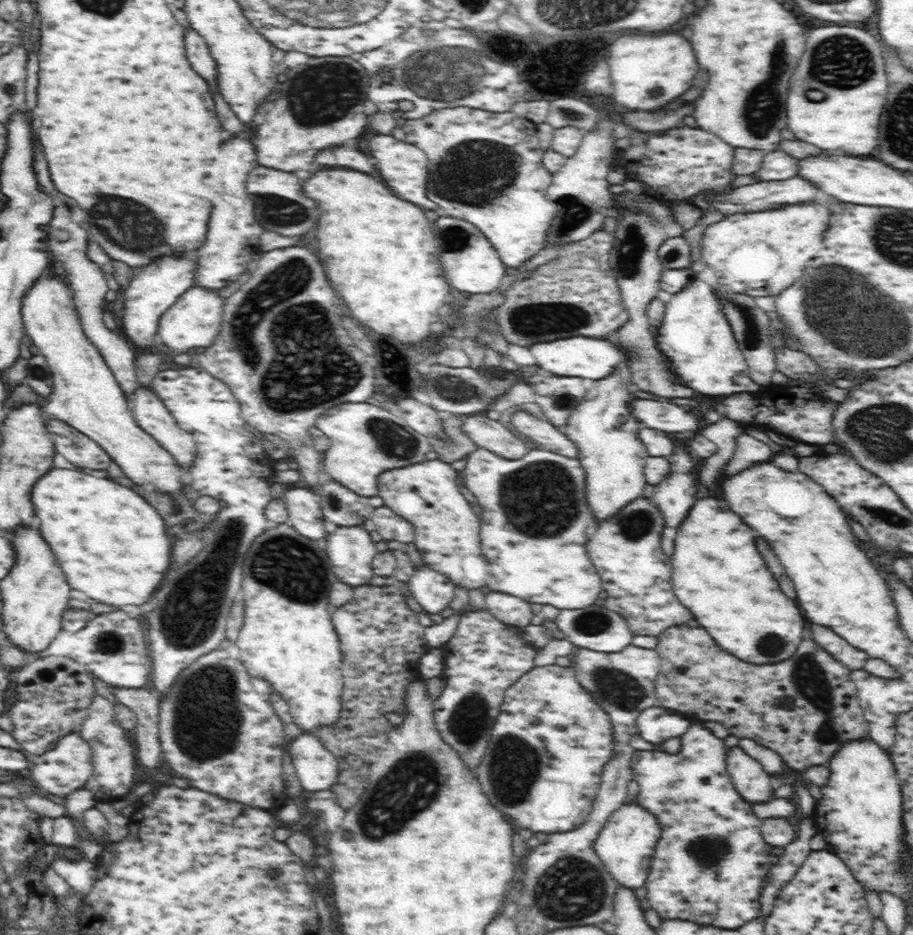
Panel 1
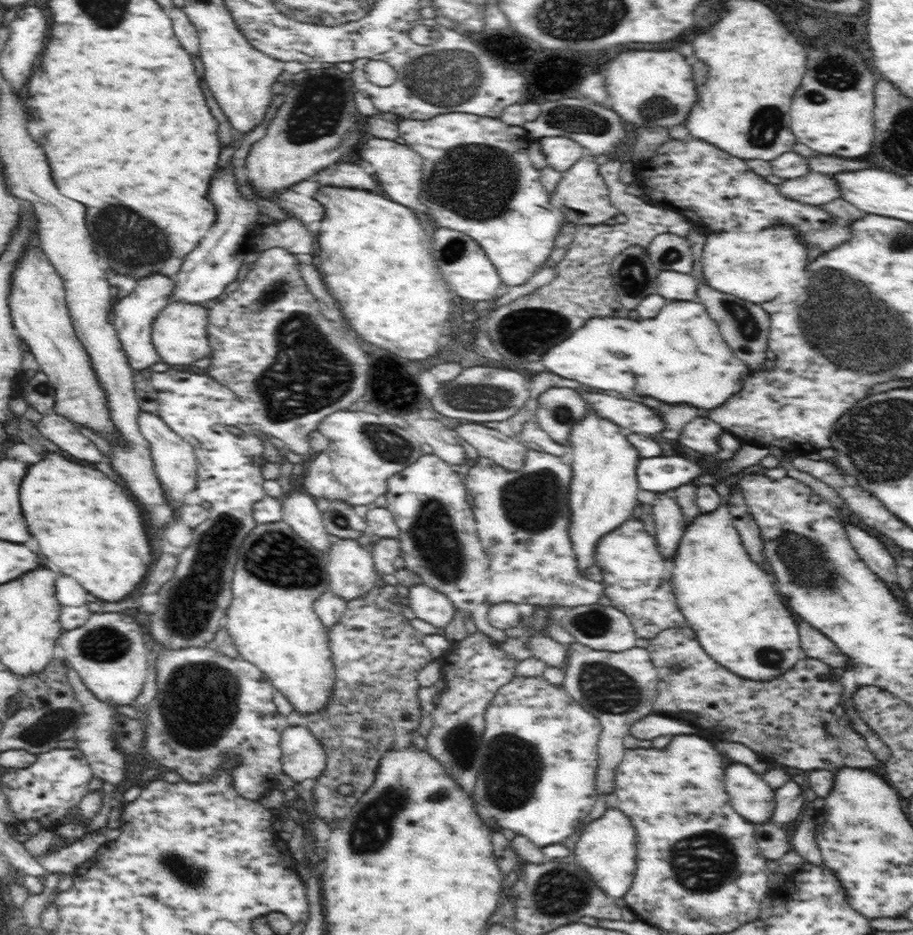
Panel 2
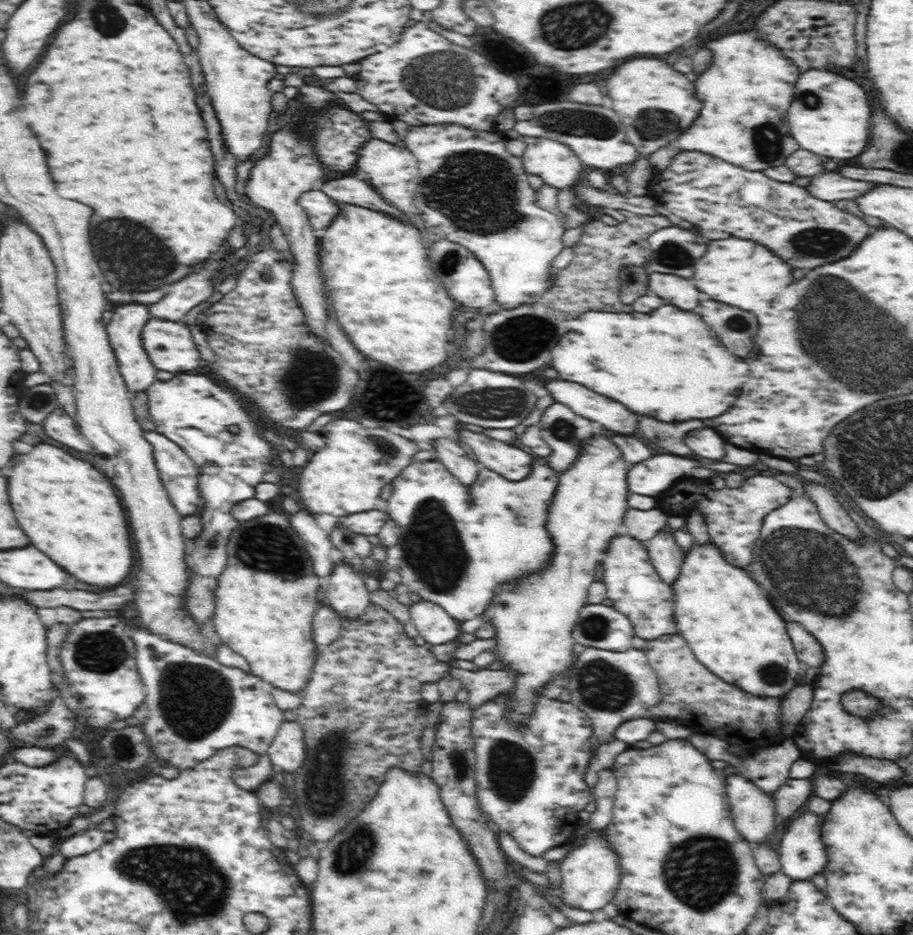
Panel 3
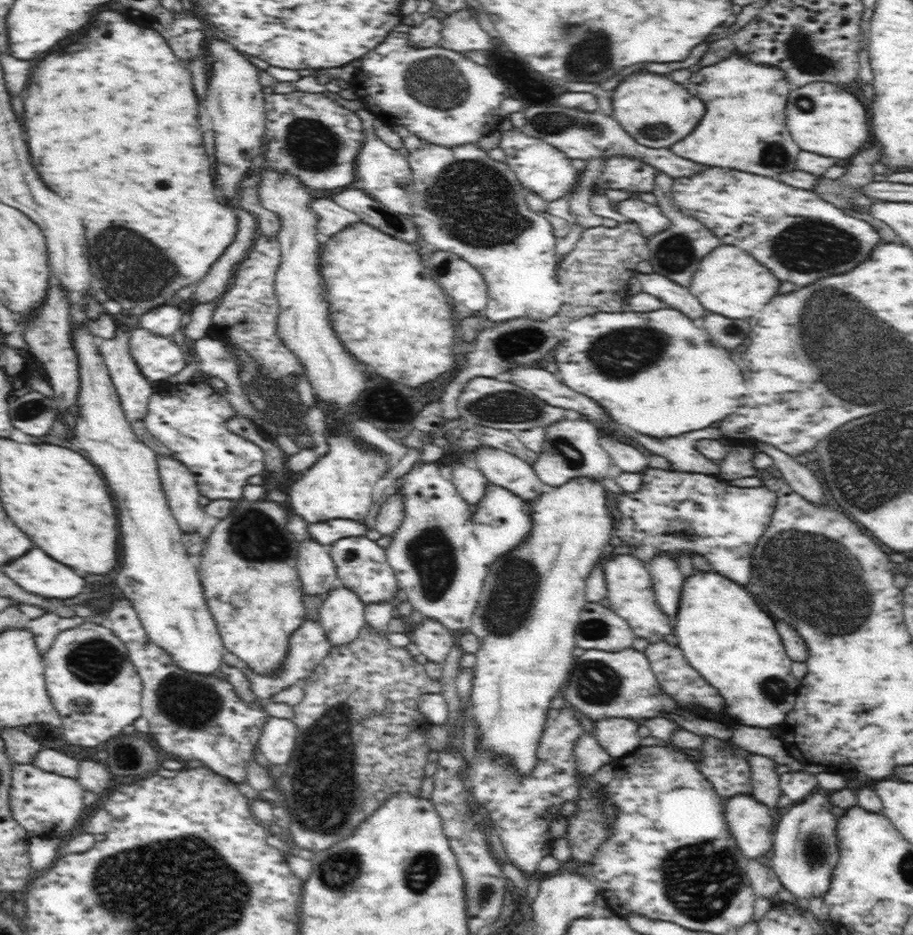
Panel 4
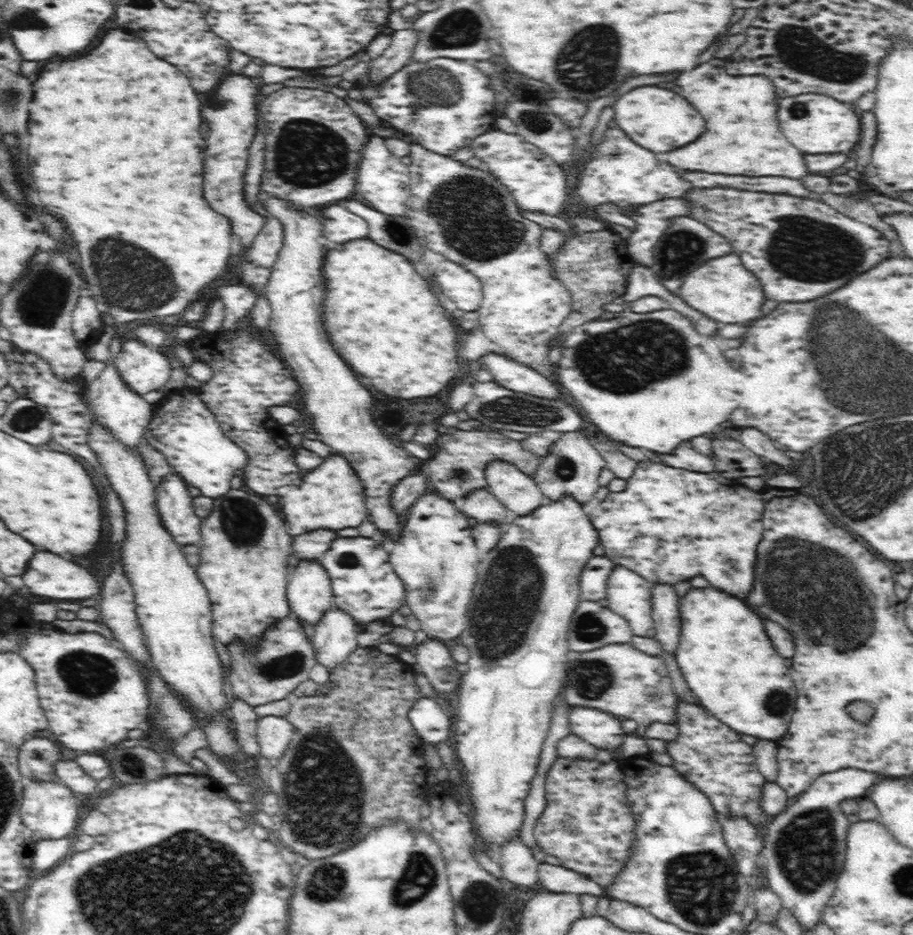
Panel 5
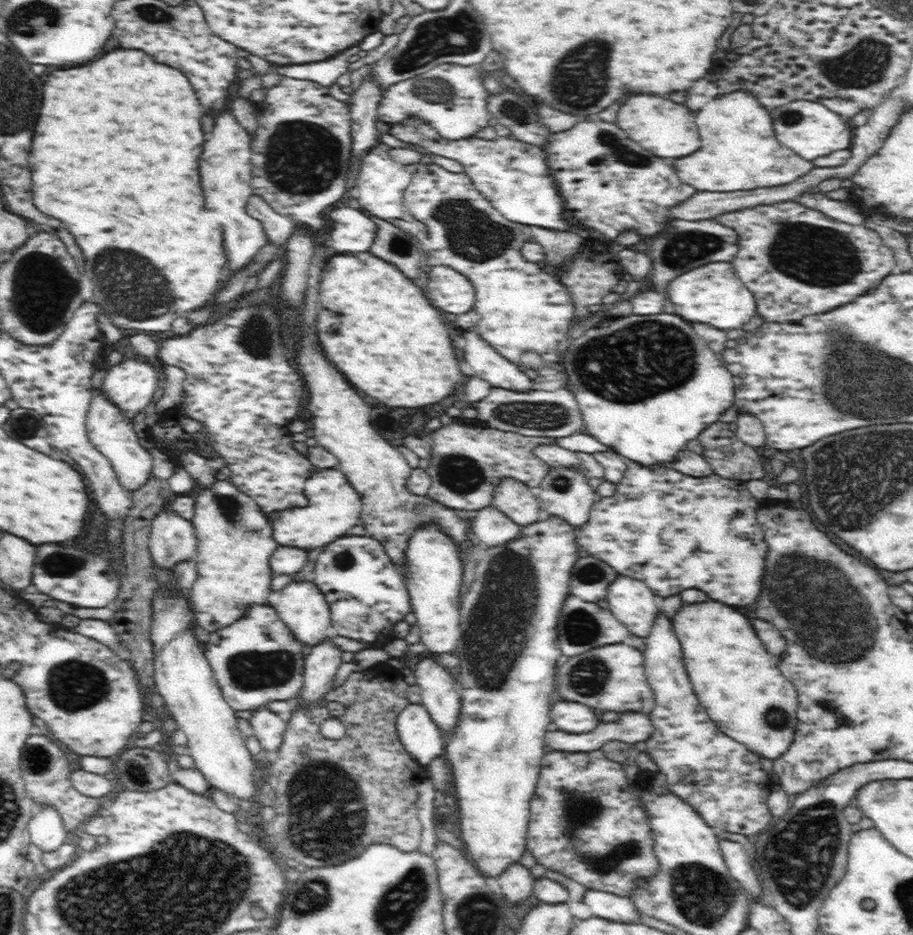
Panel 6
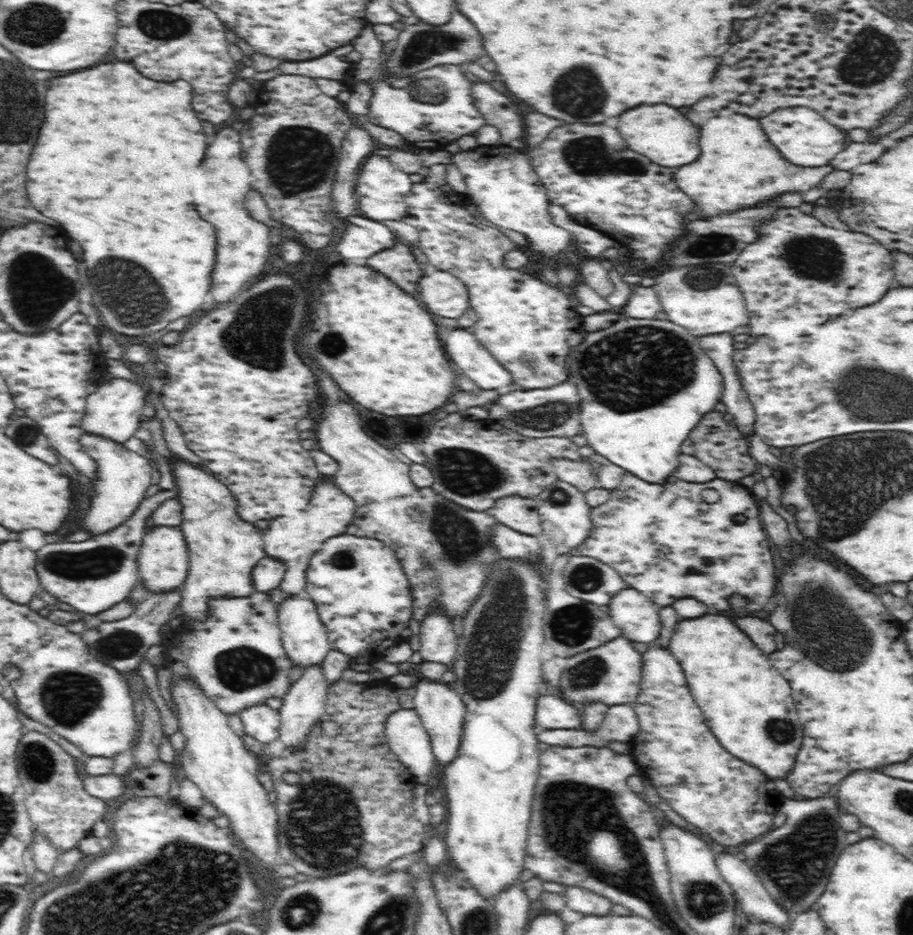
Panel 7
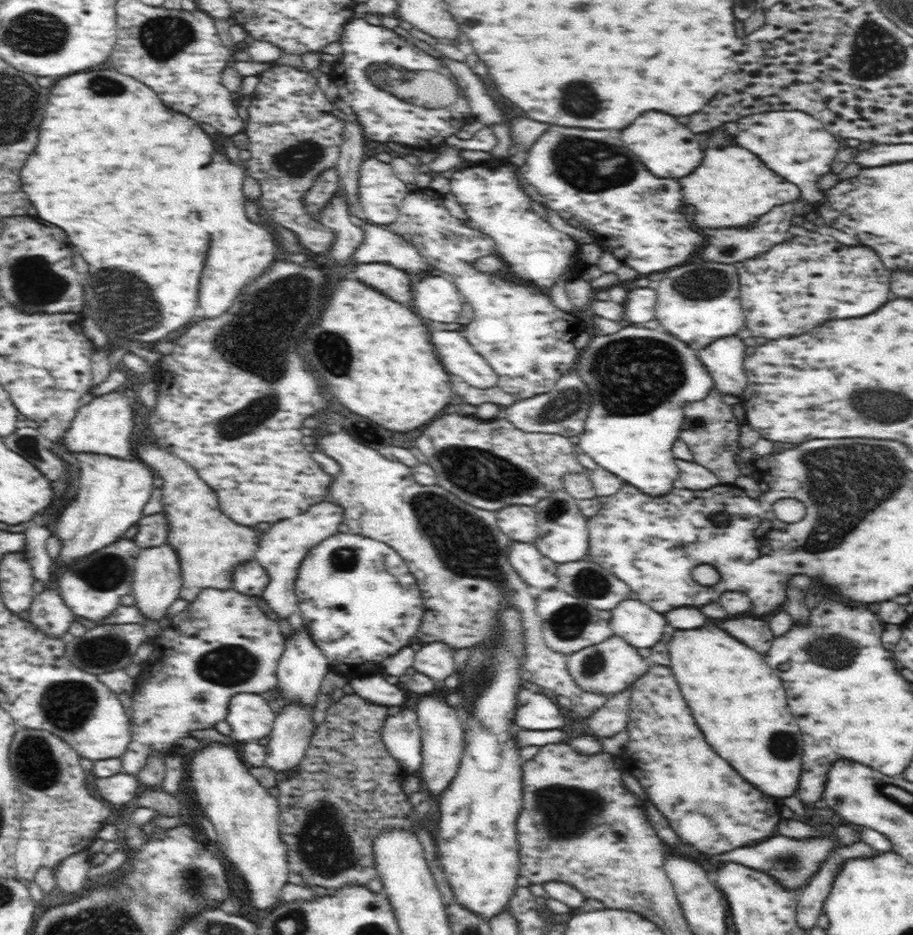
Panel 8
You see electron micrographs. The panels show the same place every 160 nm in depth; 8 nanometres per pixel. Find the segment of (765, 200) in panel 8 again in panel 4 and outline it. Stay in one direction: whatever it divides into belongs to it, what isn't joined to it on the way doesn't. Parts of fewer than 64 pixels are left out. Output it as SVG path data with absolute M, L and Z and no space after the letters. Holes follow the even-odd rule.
M738 51L714 66L730 70L698 70L688 84L684 84L692 96L704 102L706 114L694 132L675 142L670 150L699 165L736 169L765 177L776 178L781 172L796 170L801 150L792 140L784 118L790 88L786 86L782 69L751 64Z

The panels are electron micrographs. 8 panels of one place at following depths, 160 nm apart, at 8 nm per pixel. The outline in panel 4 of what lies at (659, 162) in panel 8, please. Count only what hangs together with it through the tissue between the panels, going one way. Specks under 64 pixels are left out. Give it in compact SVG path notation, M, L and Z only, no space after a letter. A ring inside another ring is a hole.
M654 72L630 74L618 88L612 90L613 117L620 126L642 146L671 147L693 133L704 116L704 104L690 96L682 84L672 82L668 76Z

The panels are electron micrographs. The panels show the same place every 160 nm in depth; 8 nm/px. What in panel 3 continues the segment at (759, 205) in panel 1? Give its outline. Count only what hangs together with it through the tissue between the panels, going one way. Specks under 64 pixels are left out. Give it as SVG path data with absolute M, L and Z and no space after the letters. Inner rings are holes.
M825 171L814 175L805 189L813 195L814 198L834 202L834 200L852 200L857 196L865 195L876 182L862 182L861 180L852 180L846 178L836 171Z

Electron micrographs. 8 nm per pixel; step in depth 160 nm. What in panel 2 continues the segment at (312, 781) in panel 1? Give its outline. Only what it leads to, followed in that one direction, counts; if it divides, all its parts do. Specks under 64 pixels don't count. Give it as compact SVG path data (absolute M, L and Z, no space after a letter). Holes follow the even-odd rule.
M305 723L288 726L280 738L283 772L298 784L307 779L316 781L326 768L326 752Z

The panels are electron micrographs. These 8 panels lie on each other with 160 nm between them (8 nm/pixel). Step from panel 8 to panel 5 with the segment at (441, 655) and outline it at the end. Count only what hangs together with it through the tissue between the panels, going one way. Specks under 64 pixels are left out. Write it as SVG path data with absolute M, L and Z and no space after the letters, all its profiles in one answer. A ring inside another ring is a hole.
M426 489L409 507L406 524L402 527L402 536L388 548L390 564L406 589L406 607L420 620L421 630L429 637L448 644L453 643L462 631L466 630L466 612L475 586L478 564L484 555L474 544L473 529L468 527L468 518L454 506L454 502L438 497L434 490Z

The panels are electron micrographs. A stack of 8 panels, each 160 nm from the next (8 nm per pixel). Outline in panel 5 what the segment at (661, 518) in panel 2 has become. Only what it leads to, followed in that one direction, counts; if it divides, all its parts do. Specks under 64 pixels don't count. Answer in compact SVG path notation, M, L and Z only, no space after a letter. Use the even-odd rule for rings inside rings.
M653 585L651 603L654 608L652 618L656 622L654 638L664 650L672 654L675 654L681 635L679 599L674 585Z

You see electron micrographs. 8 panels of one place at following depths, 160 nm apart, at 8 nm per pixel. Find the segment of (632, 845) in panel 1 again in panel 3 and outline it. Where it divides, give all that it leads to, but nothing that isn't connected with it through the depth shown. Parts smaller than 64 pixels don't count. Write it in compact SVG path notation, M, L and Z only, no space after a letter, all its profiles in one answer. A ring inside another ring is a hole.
M603 830L590 831L581 839L578 839L568 852L566 858L552 867L552 870L560 870L562 873L562 900L564 904L580 910L600 914L603 906L612 900L619 880L619 858L615 850L607 844Z

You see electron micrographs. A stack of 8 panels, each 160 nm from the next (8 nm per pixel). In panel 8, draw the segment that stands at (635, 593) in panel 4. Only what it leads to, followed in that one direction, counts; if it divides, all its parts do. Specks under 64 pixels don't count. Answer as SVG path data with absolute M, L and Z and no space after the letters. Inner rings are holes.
M623 600L611 610L609 625L613 634L636 648L657 645L666 628L666 618L638 600Z

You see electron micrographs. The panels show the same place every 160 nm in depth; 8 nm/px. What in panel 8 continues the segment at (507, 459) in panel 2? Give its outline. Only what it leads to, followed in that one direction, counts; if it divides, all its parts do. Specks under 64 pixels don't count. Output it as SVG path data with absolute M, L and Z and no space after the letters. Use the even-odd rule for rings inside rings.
M508 505L497 511L497 525L513 541L532 543L538 536L538 517L531 506Z

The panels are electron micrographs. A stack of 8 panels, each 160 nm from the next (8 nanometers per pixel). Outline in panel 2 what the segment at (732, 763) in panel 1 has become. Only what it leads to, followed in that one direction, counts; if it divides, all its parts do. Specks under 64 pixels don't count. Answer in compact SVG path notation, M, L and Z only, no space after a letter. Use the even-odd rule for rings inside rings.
M746 764L728 765L725 790L734 810L750 824L770 821L776 806L775 791Z

